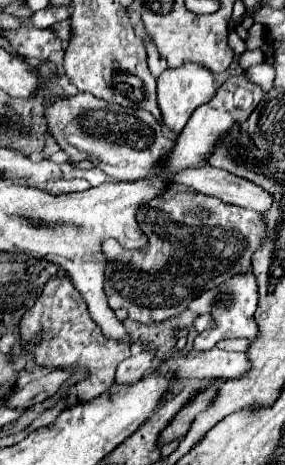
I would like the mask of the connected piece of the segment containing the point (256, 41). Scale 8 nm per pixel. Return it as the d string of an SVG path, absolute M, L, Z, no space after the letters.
M253 23L253 27L247 31L245 47L247 47L247 51L253 51L253 49L261 49L263 43L265 43L265 31L261 29L261 25Z

